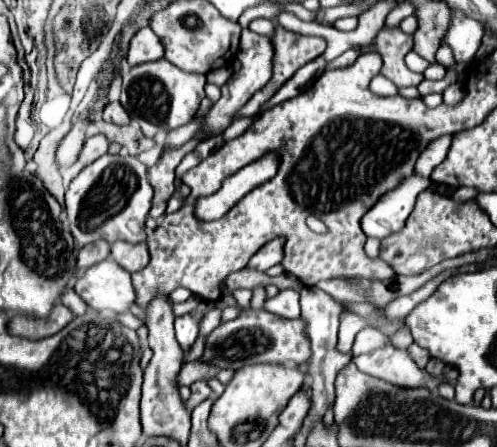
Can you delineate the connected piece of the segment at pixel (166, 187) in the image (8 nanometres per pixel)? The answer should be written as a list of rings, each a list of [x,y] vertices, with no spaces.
[[[192,139],[186,145],[182,145],[180,149],[164,151],[160,155],[160,161],[154,167],[150,167],[148,175],[150,175],[150,183],[154,187],[154,199],[152,199],[152,209],[150,209],[152,219],[158,219],[164,215],[166,203],[174,193],[174,171],[180,165],[180,161],[184,159],[184,155],[194,151],[196,145],[198,145],[198,141]]]

